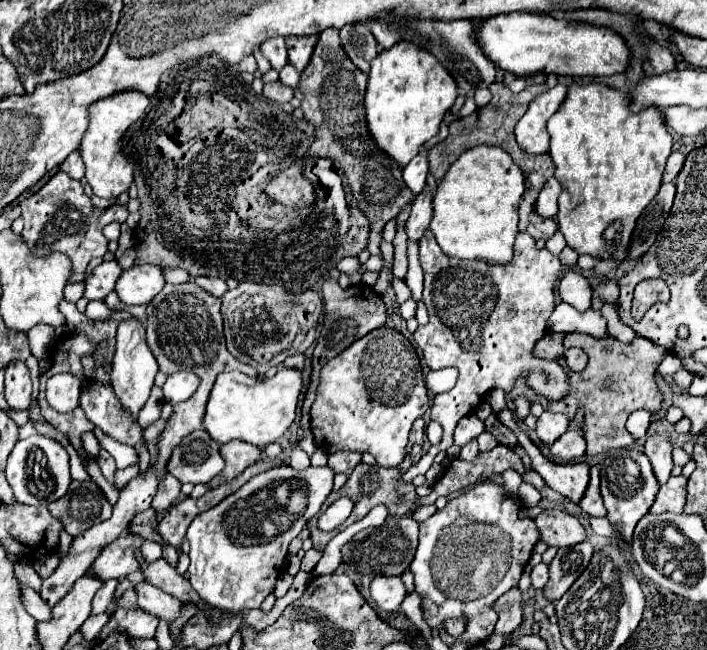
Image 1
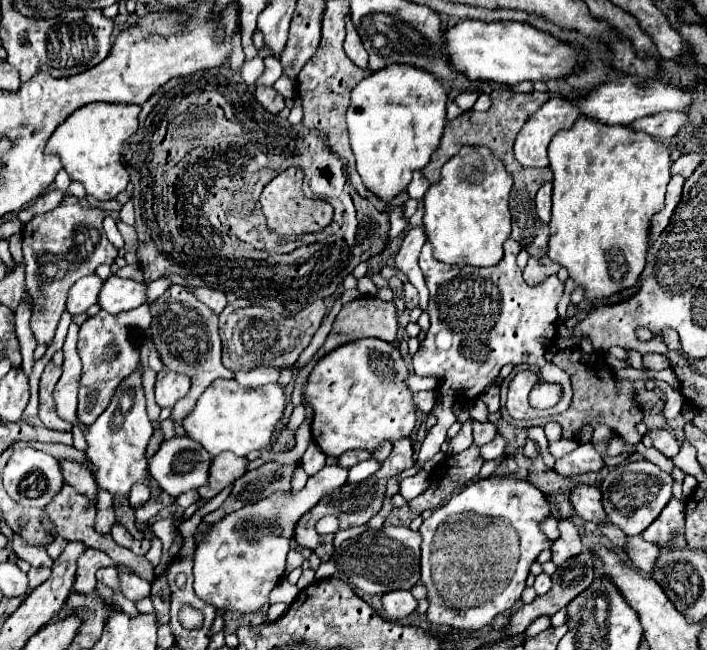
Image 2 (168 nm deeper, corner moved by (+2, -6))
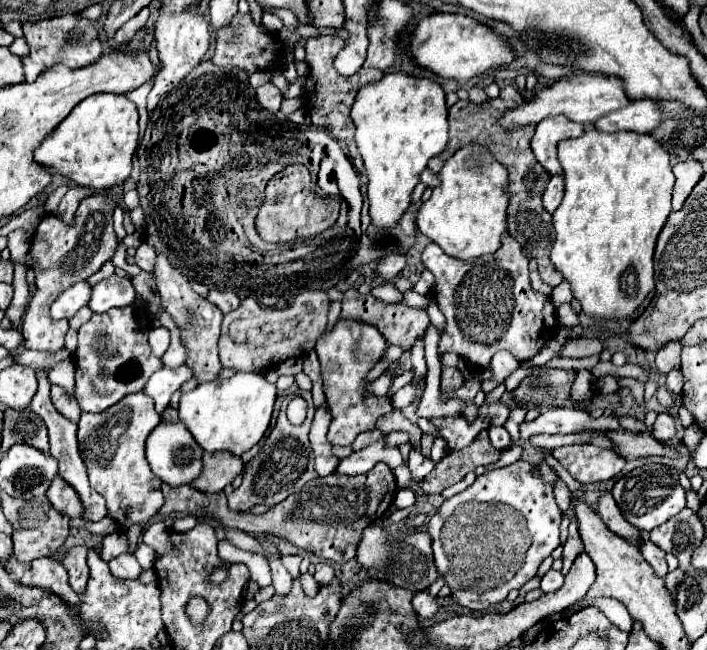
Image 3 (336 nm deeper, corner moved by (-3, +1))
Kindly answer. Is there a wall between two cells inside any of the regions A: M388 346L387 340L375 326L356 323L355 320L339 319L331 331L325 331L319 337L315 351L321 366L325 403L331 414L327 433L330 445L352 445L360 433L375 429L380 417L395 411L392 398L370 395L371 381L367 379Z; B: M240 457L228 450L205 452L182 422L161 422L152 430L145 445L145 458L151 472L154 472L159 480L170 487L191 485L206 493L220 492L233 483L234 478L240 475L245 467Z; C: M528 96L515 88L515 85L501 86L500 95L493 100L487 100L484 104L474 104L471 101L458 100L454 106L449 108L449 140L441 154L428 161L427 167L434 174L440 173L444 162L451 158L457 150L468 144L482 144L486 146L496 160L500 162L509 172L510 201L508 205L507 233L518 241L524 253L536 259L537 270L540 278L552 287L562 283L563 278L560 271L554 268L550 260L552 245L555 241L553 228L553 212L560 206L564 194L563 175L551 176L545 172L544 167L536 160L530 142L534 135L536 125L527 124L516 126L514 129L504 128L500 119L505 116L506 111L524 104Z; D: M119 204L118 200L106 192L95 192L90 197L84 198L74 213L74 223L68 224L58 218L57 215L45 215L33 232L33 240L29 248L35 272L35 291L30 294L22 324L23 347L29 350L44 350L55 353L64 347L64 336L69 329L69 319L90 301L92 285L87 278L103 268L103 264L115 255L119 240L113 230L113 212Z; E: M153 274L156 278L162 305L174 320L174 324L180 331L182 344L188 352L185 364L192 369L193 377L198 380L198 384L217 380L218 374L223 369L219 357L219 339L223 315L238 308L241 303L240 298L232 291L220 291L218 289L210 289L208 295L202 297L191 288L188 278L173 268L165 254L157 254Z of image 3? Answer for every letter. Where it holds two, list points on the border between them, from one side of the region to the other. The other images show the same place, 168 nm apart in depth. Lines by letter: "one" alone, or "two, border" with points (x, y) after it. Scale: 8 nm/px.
A: one
B: two, border (205, 452), (202, 457), (204, 467), (191, 484)
C: two, border (551, 176), (540, 198), (542, 206), (552, 214)
D: two, border (86, 280), (72, 283), (50, 305), (49, 313), (53, 317), (68, 319)
E: two, border (204, 297), (214, 305), (223, 314)

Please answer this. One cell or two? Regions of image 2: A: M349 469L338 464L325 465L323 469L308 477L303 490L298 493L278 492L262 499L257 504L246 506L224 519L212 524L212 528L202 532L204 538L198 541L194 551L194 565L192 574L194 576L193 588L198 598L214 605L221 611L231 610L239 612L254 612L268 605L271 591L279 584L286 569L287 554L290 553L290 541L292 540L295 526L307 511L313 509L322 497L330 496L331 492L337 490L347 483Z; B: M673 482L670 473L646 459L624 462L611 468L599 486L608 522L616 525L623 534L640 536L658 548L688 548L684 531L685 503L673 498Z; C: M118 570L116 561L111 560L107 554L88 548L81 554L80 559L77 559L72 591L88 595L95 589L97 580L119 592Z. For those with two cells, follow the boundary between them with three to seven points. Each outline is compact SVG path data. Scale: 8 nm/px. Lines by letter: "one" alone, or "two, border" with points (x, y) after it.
A: one
B: two, border (672, 497), (657, 516), (640, 535)
C: two, border (116, 566), (103, 566), (95, 573), (95, 580)

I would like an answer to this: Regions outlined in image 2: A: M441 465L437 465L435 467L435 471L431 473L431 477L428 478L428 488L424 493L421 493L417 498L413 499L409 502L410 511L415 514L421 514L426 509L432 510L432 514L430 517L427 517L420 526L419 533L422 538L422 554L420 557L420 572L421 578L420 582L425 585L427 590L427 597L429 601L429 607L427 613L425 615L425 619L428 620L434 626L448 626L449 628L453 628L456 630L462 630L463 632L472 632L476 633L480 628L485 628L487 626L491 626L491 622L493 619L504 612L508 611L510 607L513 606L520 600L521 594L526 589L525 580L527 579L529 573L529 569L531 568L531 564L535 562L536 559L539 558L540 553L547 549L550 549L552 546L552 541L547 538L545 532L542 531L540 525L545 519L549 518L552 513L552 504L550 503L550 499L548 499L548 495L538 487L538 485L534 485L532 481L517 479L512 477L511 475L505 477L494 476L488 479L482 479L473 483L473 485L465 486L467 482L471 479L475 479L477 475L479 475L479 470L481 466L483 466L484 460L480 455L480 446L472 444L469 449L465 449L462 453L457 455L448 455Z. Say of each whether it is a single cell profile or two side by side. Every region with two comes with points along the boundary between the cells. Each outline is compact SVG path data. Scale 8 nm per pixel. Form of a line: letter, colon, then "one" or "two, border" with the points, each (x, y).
A: two, border (464, 485), (442, 505), (432, 510)

